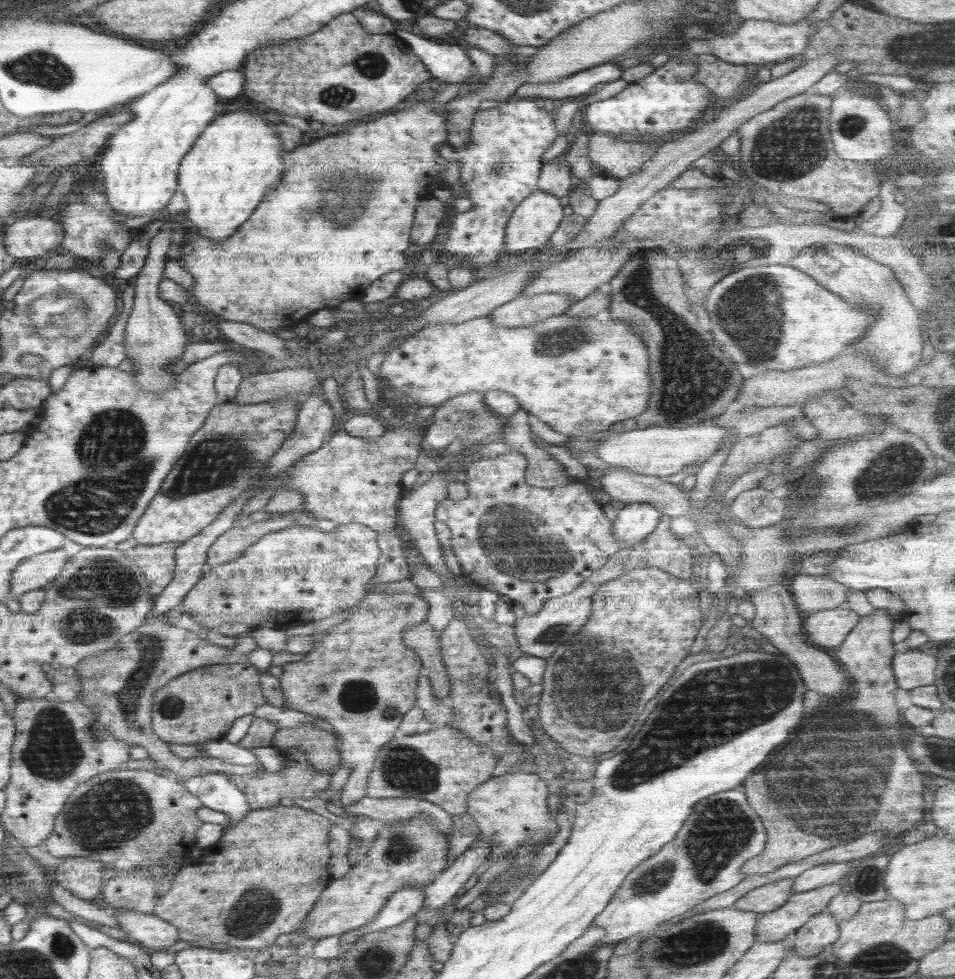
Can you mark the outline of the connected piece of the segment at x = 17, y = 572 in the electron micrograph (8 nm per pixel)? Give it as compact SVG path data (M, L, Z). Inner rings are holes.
M59 548L20 562L20 565L13 570L9 598L20 596L34 589L46 588L59 576L68 559L66 550Z

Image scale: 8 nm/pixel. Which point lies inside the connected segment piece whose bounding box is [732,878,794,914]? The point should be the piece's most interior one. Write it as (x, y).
(769, 897)

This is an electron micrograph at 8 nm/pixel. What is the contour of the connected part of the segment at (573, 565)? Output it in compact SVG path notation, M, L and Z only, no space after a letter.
M511 450L508 453L496 456L494 458L476 459L471 463L468 463L468 471L465 478L468 485L469 496L460 499L459 501L453 501L446 497L437 504L436 520L443 522L450 529L451 534L451 547L454 556L460 563L461 575L467 577L472 583L484 590L491 590L492 592L499 593L503 599L510 600L511 603L519 603L523 606L524 612L528 616L532 616L542 610L547 600L568 594L573 590L576 590L577 586L580 586L595 570L604 566L608 557L612 554L616 554L619 550L623 549L623 545L617 538L611 533L612 517L607 508L598 504L593 496L591 490L586 483L581 483L584 480L569 479L562 487L548 488L532 488L528 486L525 481L525 472L527 460L522 451Z

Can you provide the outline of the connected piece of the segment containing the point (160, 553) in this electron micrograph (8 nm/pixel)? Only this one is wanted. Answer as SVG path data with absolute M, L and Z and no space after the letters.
M181 543L137 545L127 556L143 571L153 597L158 596L175 575L175 550Z

